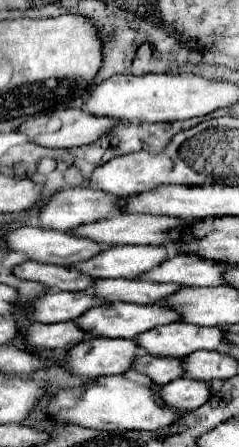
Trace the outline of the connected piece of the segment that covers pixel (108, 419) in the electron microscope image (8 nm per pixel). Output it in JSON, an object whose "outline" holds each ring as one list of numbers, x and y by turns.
{"outline":[[129,370,119,376,101,376,83,384,81,388,59,390,55,398,49,402,47,412,65,424,77,424,95,430,157,430,163,426,171,426,185,412,167,406,163,398,159,398,159,388,151,378,143,378,143,374,135,374]]}

